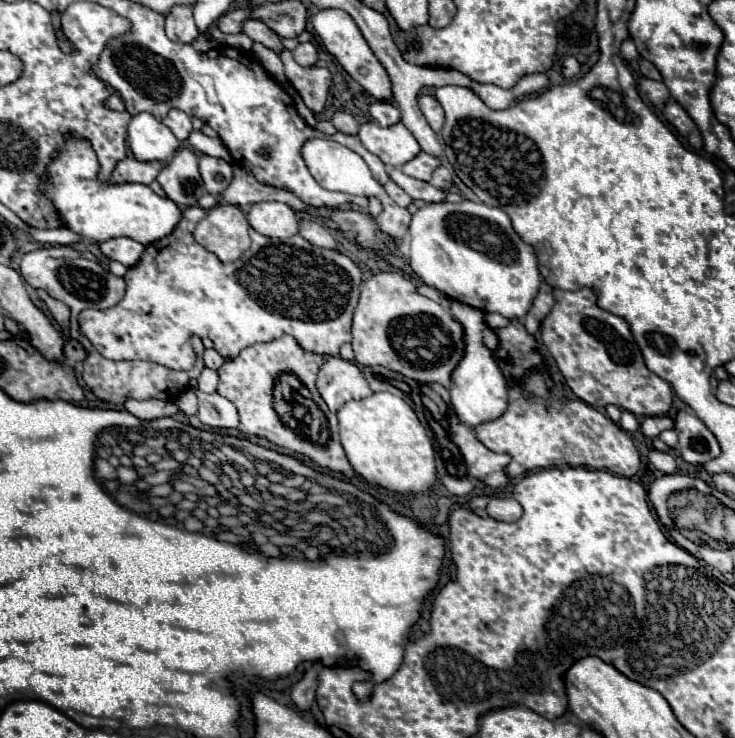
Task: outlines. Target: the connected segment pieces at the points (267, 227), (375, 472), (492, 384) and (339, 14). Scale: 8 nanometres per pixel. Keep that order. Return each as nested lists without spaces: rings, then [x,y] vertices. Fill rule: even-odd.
[[[275,201],[255,203],[247,213],[247,219],[257,233],[265,237],[277,237],[277,239],[293,237],[299,225],[297,213],[285,203],[275,203]]]
[[[373,393],[367,399],[349,401],[345,403],[339,413],[339,435],[341,445],[347,453],[347,459],[355,473],[359,473],[363,479],[367,479],[373,485],[385,487],[393,493],[427,493],[435,481],[437,481],[437,467],[435,467],[435,451],[431,445],[431,439],[427,437],[427,431],[421,427],[415,411],[397,395],[389,393]]]
[[[451,301],[451,313],[453,313],[455,321],[461,323],[463,341],[465,341],[463,359],[457,363],[457,367],[451,373],[451,403],[453,403],[457,417],[467,427],[475,427],[479,423],[497,419],[499,415],[505,413],[509,381],[501,373],[493,351],[487,349],[483,343],[483,331],[487,329],[485,313],[477,311],[475,307],[469,307],[465,303],[459,303],[459,301]]]
[[[319,9],[311,17],[313,17],[311,23],[313,23],[317,35],[321,37],[327,51],[341,63],[341,67],[373,98],[381,101],[391,101],[393,99],[393,89],[391,89],[389,75],[387,75],[385,67],[379,63],[379,59],[373,55],[373,51],[369,49],[369,45],[365,43],[365,39],[361,35],[361,31],[357,29],[355,21],[341,9]]]

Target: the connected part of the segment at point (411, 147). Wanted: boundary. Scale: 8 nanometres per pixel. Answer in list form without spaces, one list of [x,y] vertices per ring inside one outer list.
[[[365,123],[359,129],[359,139],[373,155],[391,167],[401,167],[421,151],[415,135],[403,123],[391,127]]]

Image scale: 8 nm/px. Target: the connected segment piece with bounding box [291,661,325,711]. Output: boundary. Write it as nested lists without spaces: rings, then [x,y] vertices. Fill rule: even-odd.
[[[313,661],[311,667],[303,673],[303,677],[291,687],[291,699],[301,711],[307,711],[315,699],[315,689],[319,683],[317,675],[321,669],[325,669],[325,665],[321,661]]]

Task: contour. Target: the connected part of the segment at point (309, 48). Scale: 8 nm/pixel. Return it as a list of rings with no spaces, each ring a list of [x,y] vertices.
[[[312,42],[299,43],[291,53],[293,59],[303,67],[313,67],[318,61],[318,50]]]

